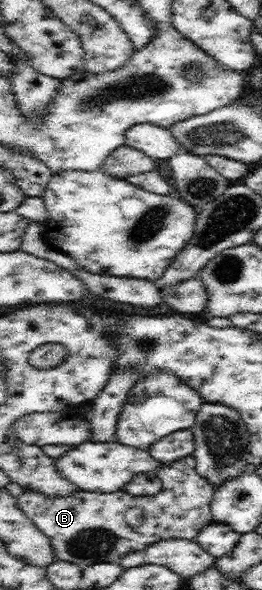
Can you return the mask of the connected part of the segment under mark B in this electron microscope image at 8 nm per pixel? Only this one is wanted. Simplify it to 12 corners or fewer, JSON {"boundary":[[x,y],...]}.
{"boundary":[[194,455],[163,492],[26,490],[21,509],[84,570],[217,523]]}

